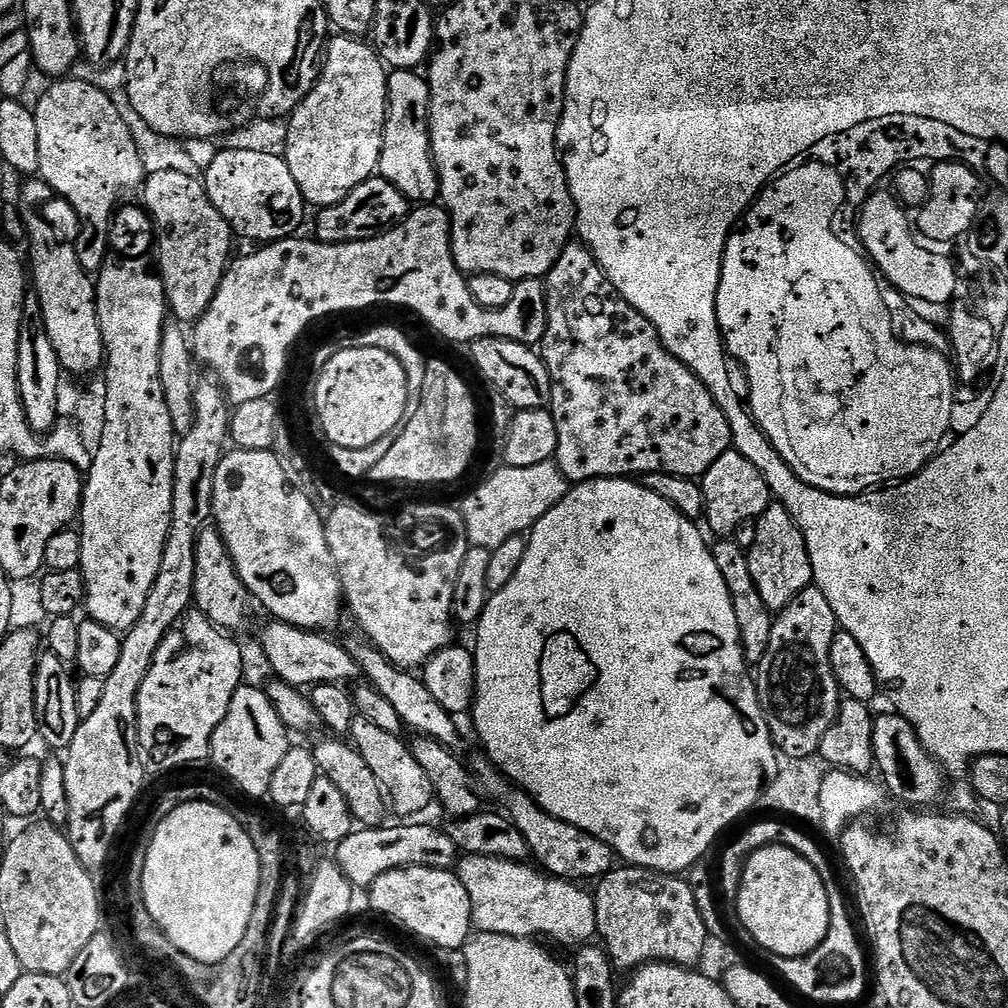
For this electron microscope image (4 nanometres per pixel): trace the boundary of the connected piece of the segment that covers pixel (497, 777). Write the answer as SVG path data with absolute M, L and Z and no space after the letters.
M484 762L480 772L478 771L478 780L485 789L488 787L490 791L497 792L500 796L505 795L504 804L508 807L506 809L508 819L514 822L514 826L518 826L518 830L522 830L522 838L526 838L526 842L532 850L532 856L534 860L537 860L535 863L547 875L555 876L558 880L573 882L592 880L591 882L596 882L607 872L612 871L614 853L610 846L606 846L598 838L591 836L589 832L583 832L554 818L545 808L540 807L527 792L523 790L508 792L509 785L506 783L505 777L491 763Z

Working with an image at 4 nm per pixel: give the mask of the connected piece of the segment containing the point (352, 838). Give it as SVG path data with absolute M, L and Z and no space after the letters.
M400 822L398 826L386 824L375 828L361 827L355 829L350 835L335 847L334 859L343 873L346 874L353 887L369 889L371 884L382 874L398 868L428 868L428 869L453 869L460 858L457 844L447 834L445 829L438 829L430 824L416 824L420 822Z

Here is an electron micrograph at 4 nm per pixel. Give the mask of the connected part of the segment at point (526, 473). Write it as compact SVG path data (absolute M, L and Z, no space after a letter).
M552 460L538 462L538 466L518 466L517 468L502 468L493 471L489 480L484 480L464 500L464 505L458 508L466 522L468 542L473 548L497 548L506 542L506 538L524 536L534 527L558 501L568 493L570 481L562 474L562 470Z

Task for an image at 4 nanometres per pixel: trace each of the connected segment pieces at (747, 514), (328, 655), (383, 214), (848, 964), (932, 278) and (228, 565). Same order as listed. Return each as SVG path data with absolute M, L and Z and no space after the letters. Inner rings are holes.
M735 450L724 452L722 458L704 472L699 485L704 495L703 519L708 520L707 531L712 531L716 538L731 537L740 529L742 522L755 521L774 500L766 478L756 469L754 462Z
M271 622L264 628L260 636L260 644L264 647L264 656L273 668L275 675L295 688L304 690L317 684L343 685L344 680L352 680L361 675L355 655L347 647L335 644L331 635L321 634L316 630L296 628L293 624Z
M377 174L362 182L342 202L338 202L329 208L321 208L316 215L315 239L324 244L345 244L346 242L358 242L369 240L375 236L386 234L394 230L404 221L410 211L410 201L390 182L386 182L383 176Z
M834 882L827 883L827 894L831 912L827 938L807 956L775 957L772 963L802 995L824 1004L850 1004L860 999L866 988L866 978L857 968L864 956L857 938L848 930L846 904Z
M882 196L870 202L868 208L868 226L864 226L866 236L866 256L872 254L872 258L878 258L880 268L884 266L886 274L902 286L906 292L922 296L922 298L934 298L934 300L949 299L954 293L952 269L947 261L941 257L931 256L931 253L923 252L921 237L918 235L914 222L919 218L916 212L896 210L898 204L902 206L902 198L892 198L888 204L882 202ZM894 200L900 200L894 204Z
M205 526L196 539L192 598L195 607L203 616L208 617L217 628L227 630L229 633L246 627L248 615L252 612L252 604L254 608L253 597L238 574L222 534L214 526Z

